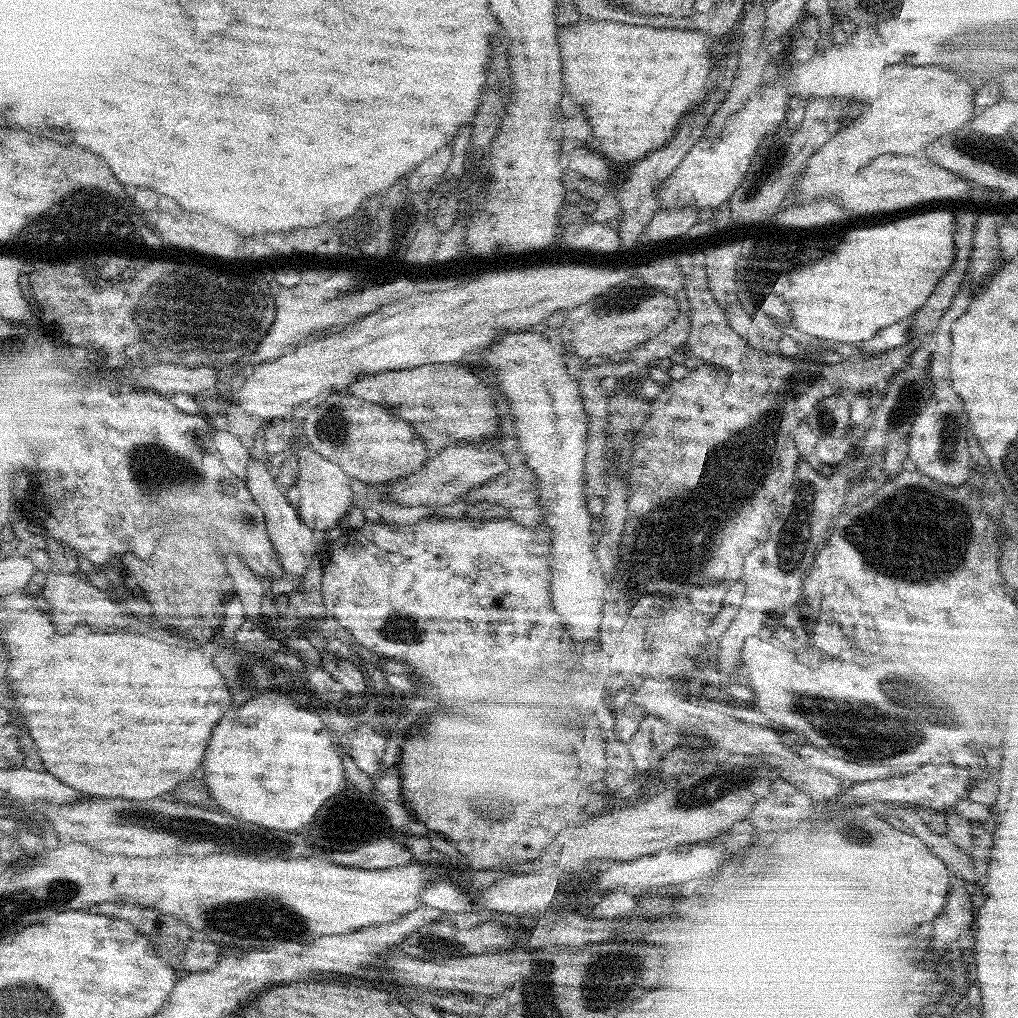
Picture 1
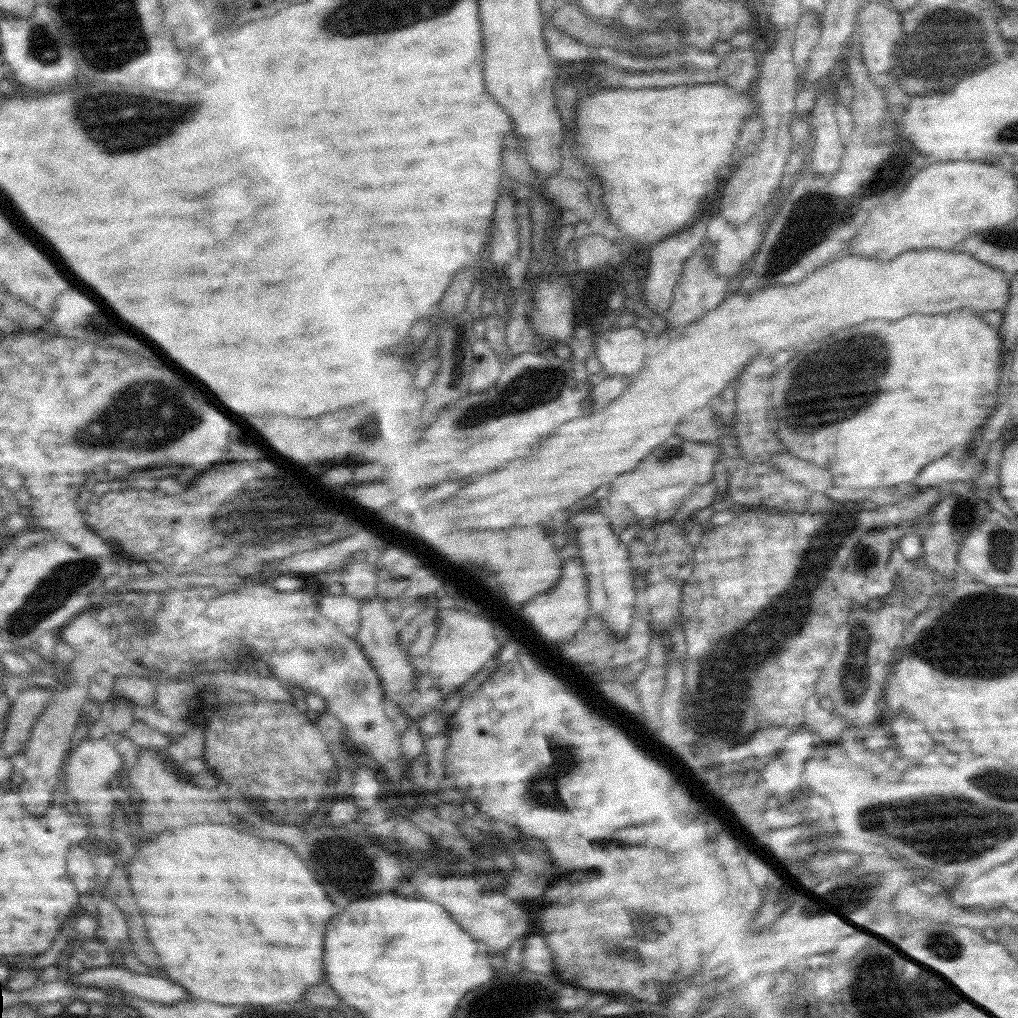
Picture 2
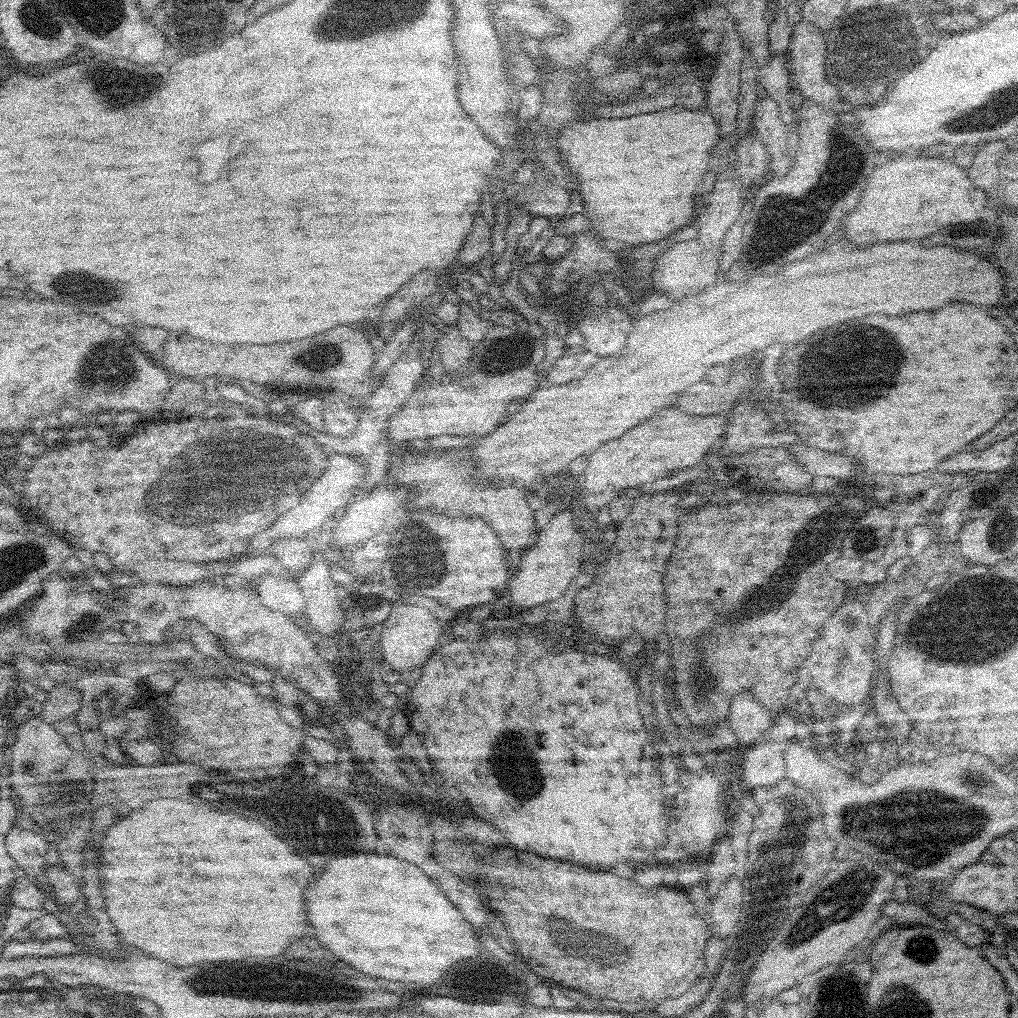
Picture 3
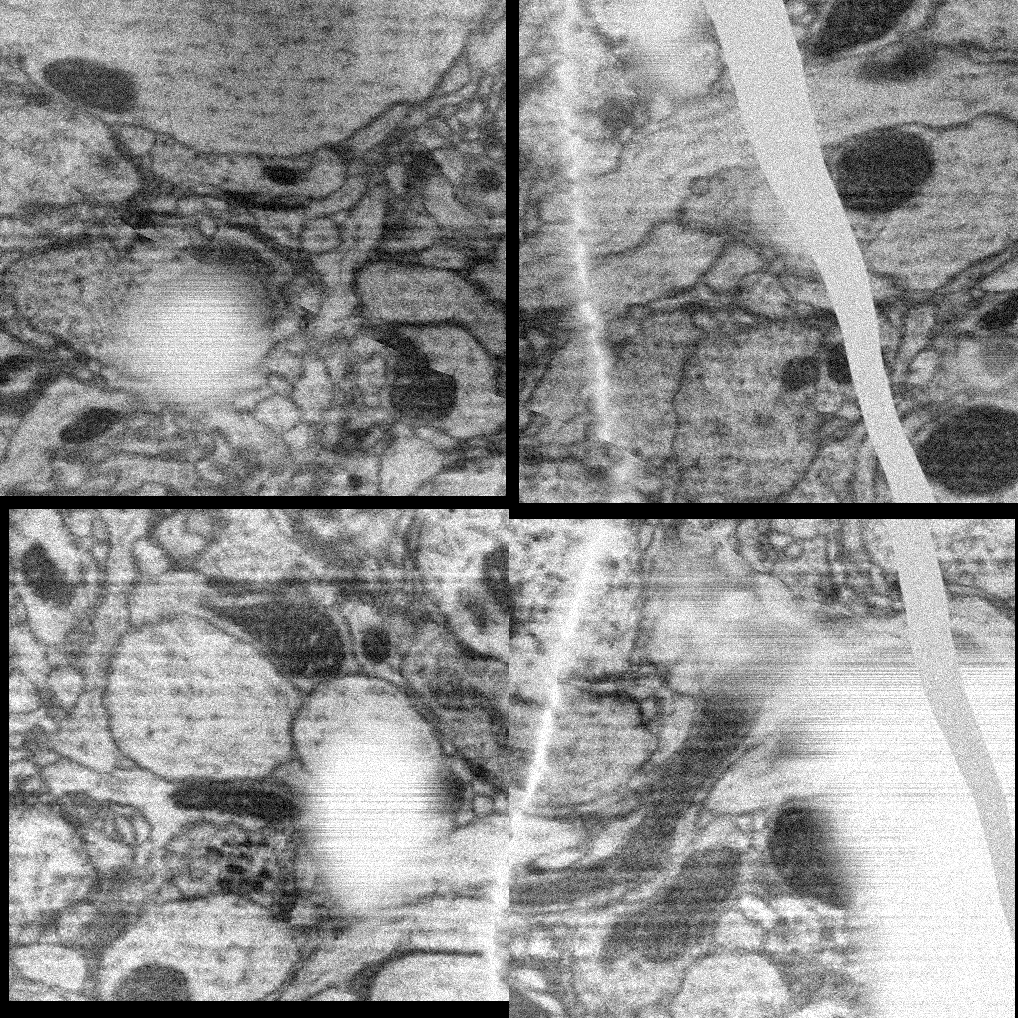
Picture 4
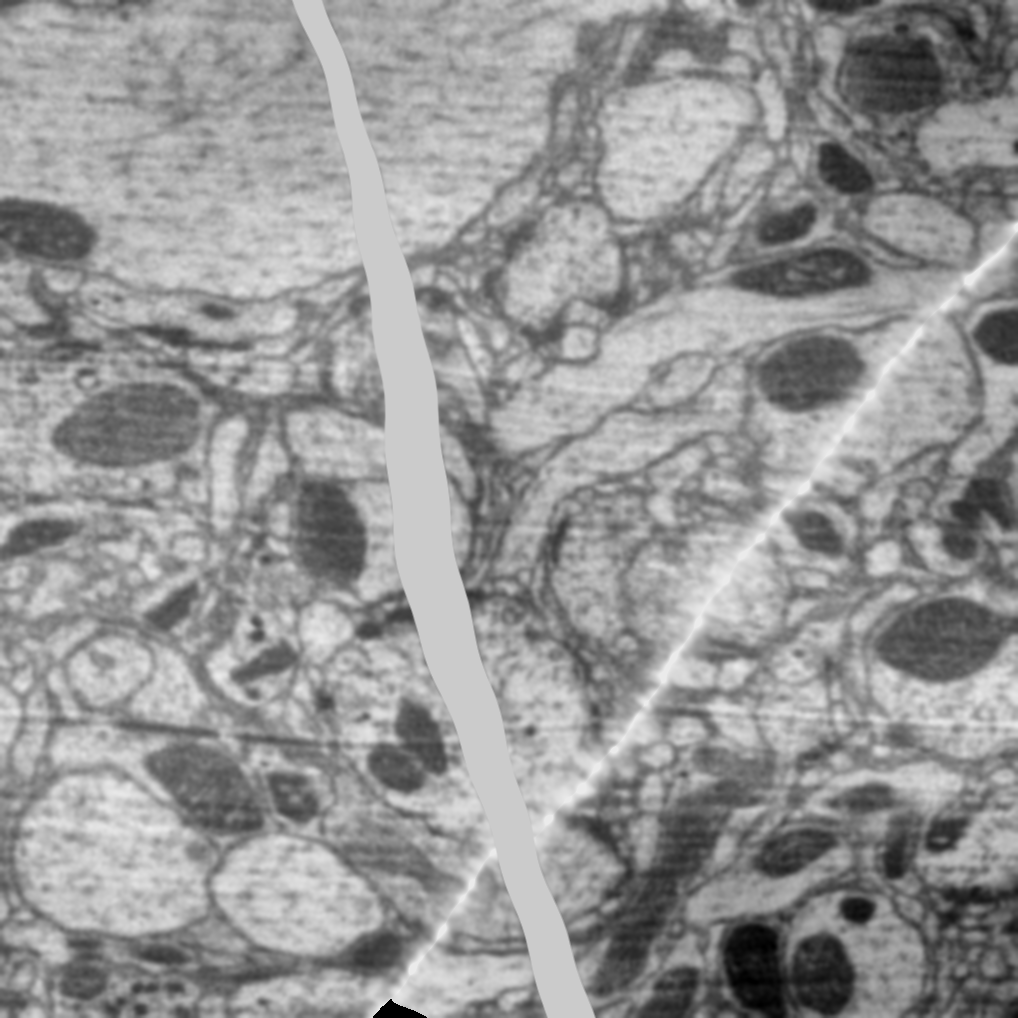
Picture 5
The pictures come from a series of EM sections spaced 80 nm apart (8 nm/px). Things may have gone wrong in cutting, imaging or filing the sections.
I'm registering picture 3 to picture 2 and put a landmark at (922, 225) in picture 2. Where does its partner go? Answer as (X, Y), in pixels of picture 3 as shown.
(884, 221)

